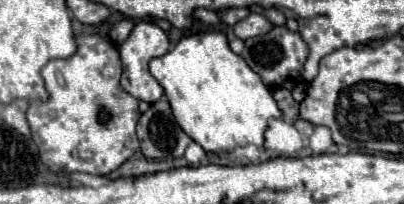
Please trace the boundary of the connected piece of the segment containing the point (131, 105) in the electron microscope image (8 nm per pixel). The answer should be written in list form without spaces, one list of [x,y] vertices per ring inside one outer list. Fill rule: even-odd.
[[[77,35],[77,53],[69,59],[51,59],[43,67],[49,101],[31,101],[27,121],[39,147],[43,165],[55,173],[109,175],[137,149],[135,135],[141,111],[137,99],[121,89],[121,61],[117,47],[101,35]],[[101,113],[109,113],[103,121]]]

